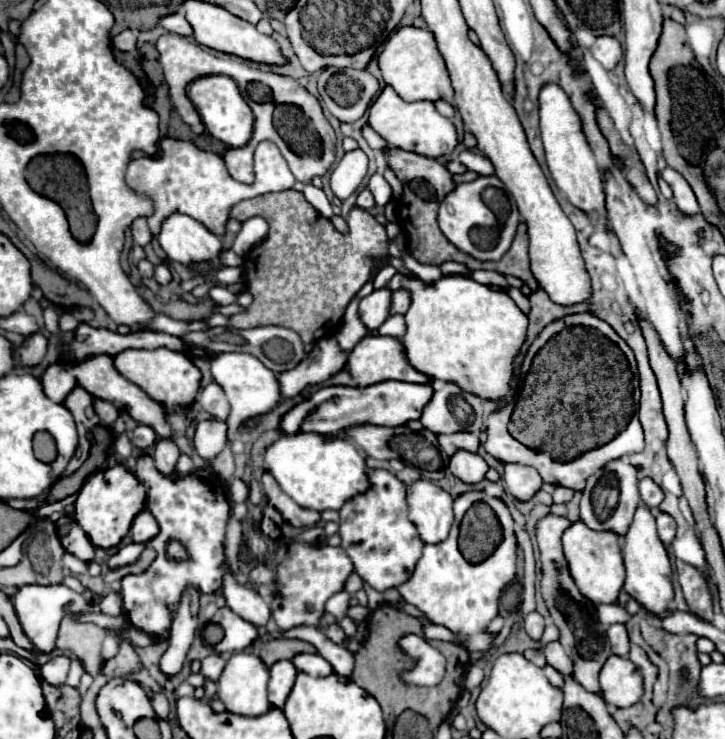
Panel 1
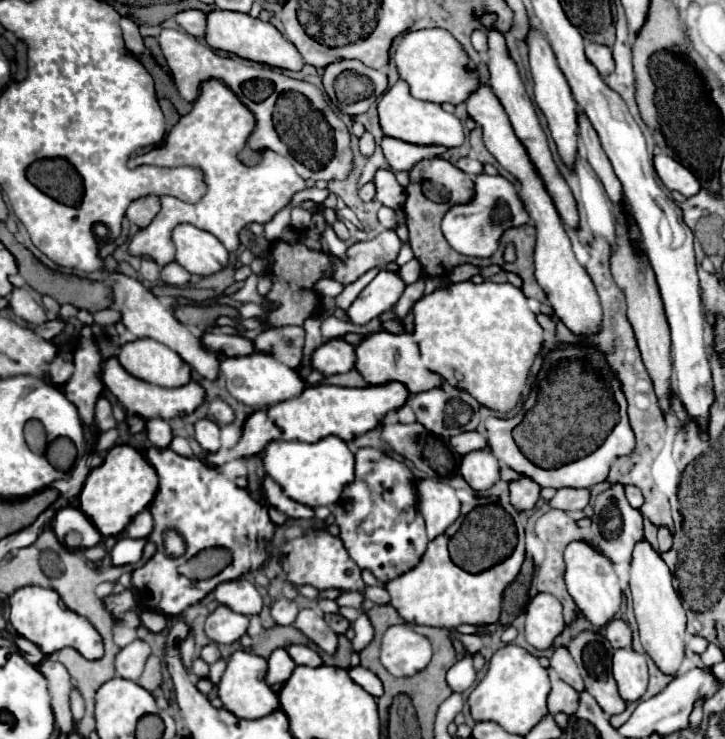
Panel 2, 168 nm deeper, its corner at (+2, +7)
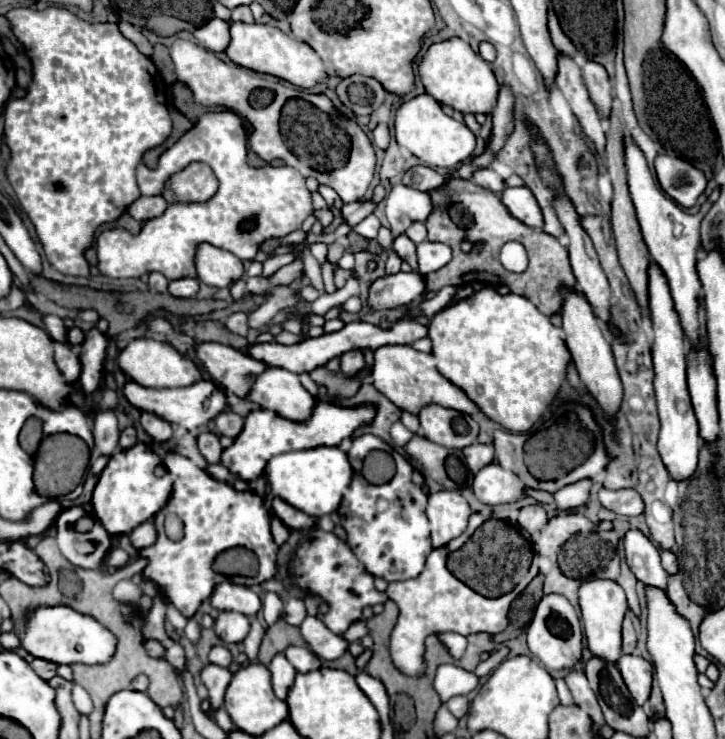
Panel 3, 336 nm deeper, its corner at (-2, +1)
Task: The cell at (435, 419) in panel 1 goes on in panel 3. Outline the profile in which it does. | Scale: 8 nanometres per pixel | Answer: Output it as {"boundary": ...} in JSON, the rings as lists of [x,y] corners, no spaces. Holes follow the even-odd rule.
{"boundary":[[[431,403],[425,405],[417,417],[421,421],[421,433],[437,445],[463,449],[477,441],[479,425],[473,415]]]}

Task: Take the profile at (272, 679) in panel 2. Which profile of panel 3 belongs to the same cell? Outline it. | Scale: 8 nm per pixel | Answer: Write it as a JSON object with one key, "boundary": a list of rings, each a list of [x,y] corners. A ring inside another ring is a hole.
{"boundary":[[[279,653],[279,655],[273,657],[273,661],[271,661],[271,665],[269,665],[269,671],[271,671],[271,675],[273,675],[271,681],[273,681],[273,691],[275,691],[275,695],[277,695],[279,699],[285,699],[289,687],[293,685],[295,675],[297,675],[295,667],[285,659],[283,653]]]}

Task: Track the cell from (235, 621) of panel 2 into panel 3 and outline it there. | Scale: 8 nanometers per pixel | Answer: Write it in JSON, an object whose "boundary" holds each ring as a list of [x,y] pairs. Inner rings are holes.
{"boundary":[[[223,611],[215,619],[213,631],[225,643],[241,643],[249,633],[249,619],[235,611]]]}

